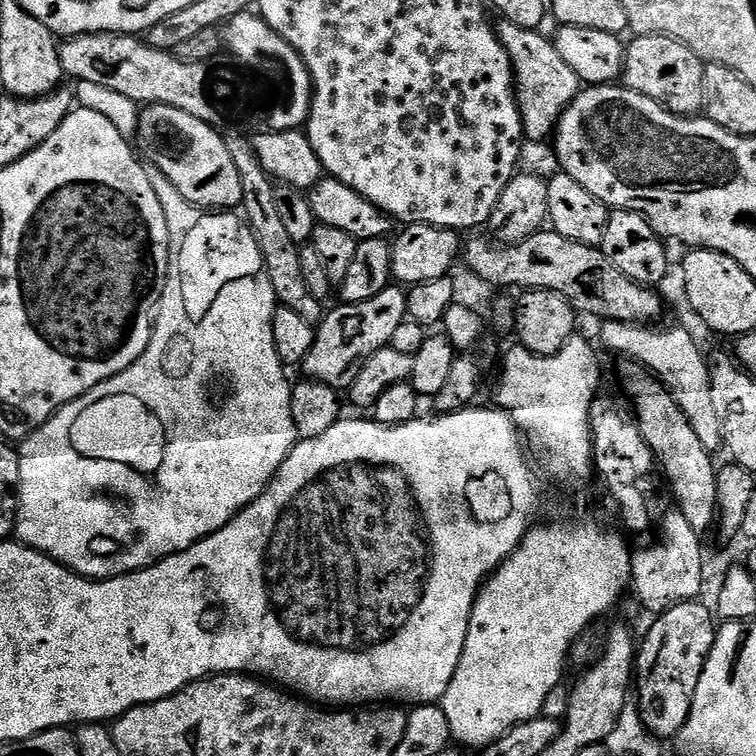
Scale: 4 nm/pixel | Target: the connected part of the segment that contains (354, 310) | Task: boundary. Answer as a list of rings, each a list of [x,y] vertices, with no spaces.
[[[389,286],[378,294],[378,298],[370,298],[370,302],[358,302],[357,304],[341,303],[340,308],[336,308],[327,313],[319,324],[315,325],[313,346],[310,347],[310,354],[306,354],[302,365],[303,375],[309,380],[317,380],[326,386],[337,390],[351,389],[354,378],[362,374],[362,366],[378,350],[389,347],[394,338],[394,330],[402,326],[402,322],[408,315],[408,298],[405,289],[400,286]]]

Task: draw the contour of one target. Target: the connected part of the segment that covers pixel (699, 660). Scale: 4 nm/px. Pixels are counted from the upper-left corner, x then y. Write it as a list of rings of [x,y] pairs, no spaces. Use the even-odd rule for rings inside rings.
[[[699,599],[688,600],[659,613],[644,640],[642,636],[638,644],[634,661],[634,696],[648,733],[661,742],[671,741],[687,722],[702,678],[704,661],[716,641],[717,617],[709,605],[707,608],[700,603]]]

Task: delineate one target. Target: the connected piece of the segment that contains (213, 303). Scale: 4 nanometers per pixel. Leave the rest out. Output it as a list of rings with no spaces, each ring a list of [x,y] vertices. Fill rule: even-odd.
[[[148,164],[146,178],[150,178],[150,186],[154,186],[154,194],[158,194],[158,202],[162,202],[168,227],[168,277],[160,306],[156,309],[156,325],[150,342],[129,368],[94,386],[85,396],[79,396],[62,406],[18,448],[20,482],[15,539],[80,576],[93,580],[111,580],[114,576],[125,576],[127,572],[140,572],[143,568],[157,564],[159,560],[184,552],[199,540],[205,540],[222,530],[222,526],[226,526],[236,515],[249,508],[268,489],[277,470],[284,465],[298,443],[290,410],[293,385],[288,384],[288,376],[284,373],[287,372],[286,365],[278,358],[274,342],[272,320],[275,318],[278,301],[270,286],[270,278],[264,272],[262,254],[258,250],[255,234],[235,211],[205,210],[182,198],[182,194],[178,194],[178,186],[174,186],[174,182],[170,182],[166,174],[158,170],[158,166]]]

